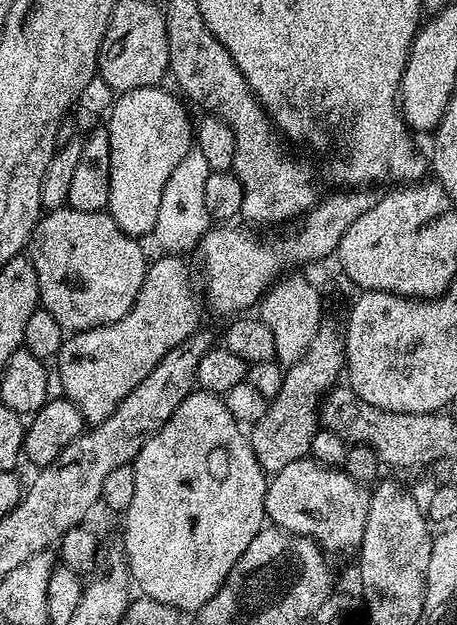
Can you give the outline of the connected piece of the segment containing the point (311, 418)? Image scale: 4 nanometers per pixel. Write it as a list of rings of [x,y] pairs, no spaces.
[[[329,323],[322,324],[320,330],[307,347],[304,355],[285,369],[283,387],[267,407],[267,415],[259,419],[248,430],[247,436],[259,459],[259,467],[266,475],[283,471],[287,463],[304,461],[310,456],[311,439],[319,428],[319,402],[322,396],[338,384],[337,376],[342,376],[345,368],[345,343],[342,334]]]

